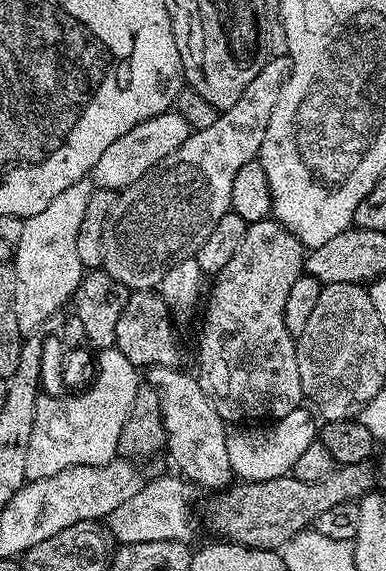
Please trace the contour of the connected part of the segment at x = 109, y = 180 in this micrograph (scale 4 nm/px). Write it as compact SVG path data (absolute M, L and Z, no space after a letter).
M175 111L159 113L138 123L138 127L126 131L126 135L122 135L122 139L114 139L114 143L110 143L110 147L106 147L106 151L102 151L98 163L90 174L95 188L119 191L130 187L130 183L142 179L142 175L146 175L146 171L150 171L159 161L166 159L166 155L170 155L170 151L182 147L182 143L186 143L189 132L186 119L182 119L182 115L178 115Z

